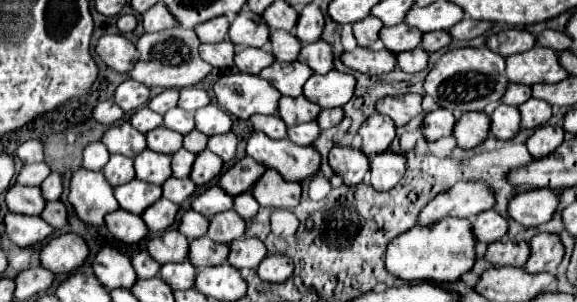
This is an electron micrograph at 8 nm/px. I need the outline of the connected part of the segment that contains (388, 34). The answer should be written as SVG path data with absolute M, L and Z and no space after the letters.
M405 23L393 25L393 27L383 27L379 31L379 39L383 41L387 51L403 53L403 51L411 51L415 47L421 45L421 31L415 31L415 27L407 27Z

